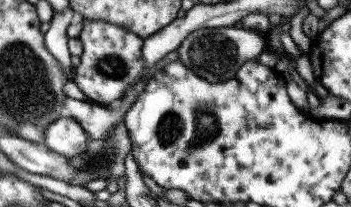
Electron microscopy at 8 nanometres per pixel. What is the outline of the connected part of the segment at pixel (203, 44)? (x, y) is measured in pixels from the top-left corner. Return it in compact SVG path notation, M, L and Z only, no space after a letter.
M236 27L224 28L199 28L190 32L175 48L178 53L177 59L196 76L202 77L211 83L220 83L230 80L246 61L257 58L266 50L267 37L254 30L244 30Z

